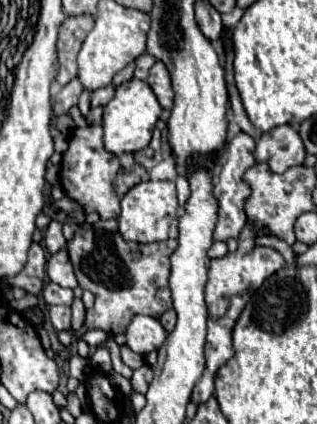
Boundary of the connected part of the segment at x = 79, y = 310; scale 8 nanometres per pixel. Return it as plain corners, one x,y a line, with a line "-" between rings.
75,298
71,308
73,308
73,320
71,320
71,328
73,328
73,332
75,332
75,330
79,330
79,328
81,328
81,324
85,322
85,306
83,306
81,298

